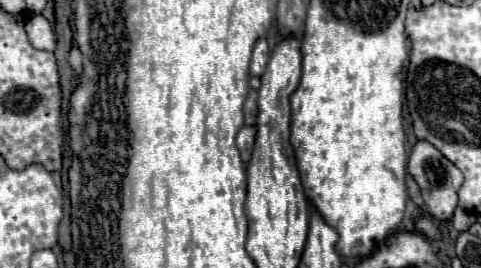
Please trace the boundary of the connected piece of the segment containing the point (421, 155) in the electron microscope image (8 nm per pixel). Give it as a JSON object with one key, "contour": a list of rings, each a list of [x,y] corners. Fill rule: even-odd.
{"contour":[[[418,141],[412,147],[410,159],[408,159],[408,175],[412,175],[414,181],[418,183],[420,191],[422,191],[422,197],[424,197],[426,211],[432,217],[436,217],[438,221],[448,221],[452,217],[454,209],[456,209],[456,203],[458,203],[456,191],[462,185],[460,169],[454,163],[450,163],[434,145],[430,145],[428,141]]]}

